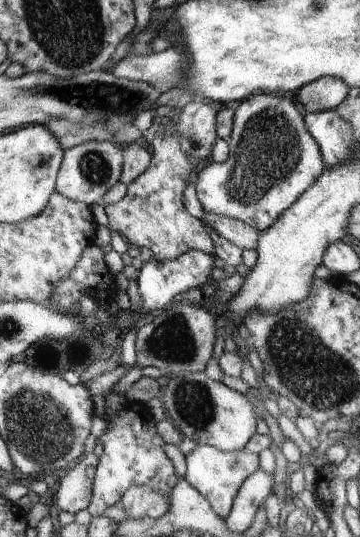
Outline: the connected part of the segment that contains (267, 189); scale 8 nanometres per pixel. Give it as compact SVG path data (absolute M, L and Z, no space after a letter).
M258 93L235 104L235 114L229 143L229 157L222 163L213 162L197 169L197 180L194 184L196 195L203 211L237 219L254 226L257 230L265 230L273 225L283 211L293 206L298 198L317 182L318 177L326 169L324 156L317 140L304 127L302 113L296 111L294 103L288 98L274 97L270 93Z

